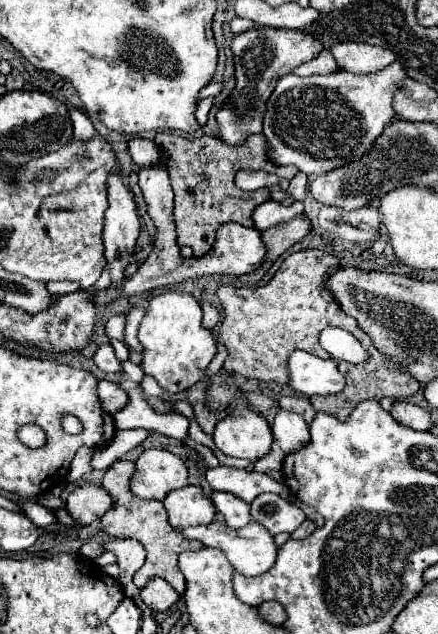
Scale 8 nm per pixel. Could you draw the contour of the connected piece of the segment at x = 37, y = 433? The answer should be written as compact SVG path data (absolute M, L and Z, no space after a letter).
M30 424L30 426L22 426L18 430L18 438L22 444L26 444L28 448L40 448L46 444L46 434L40 426Z

